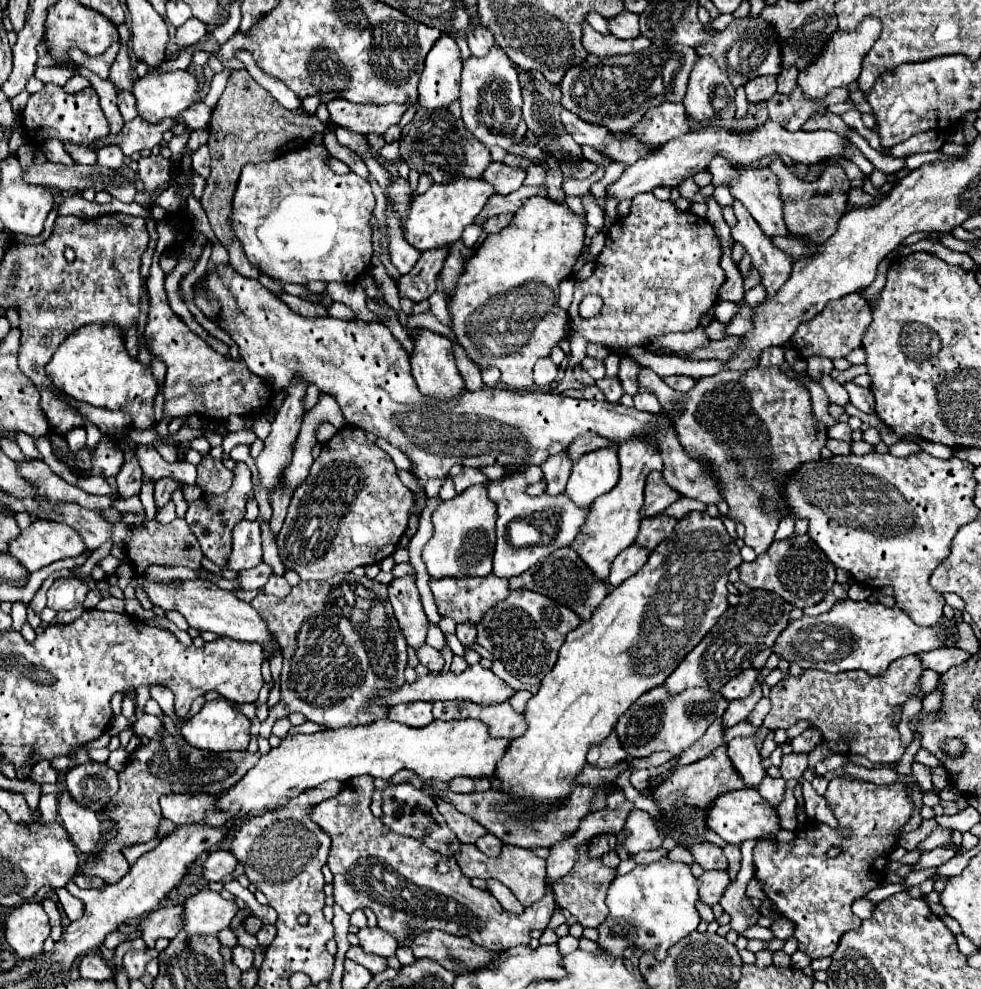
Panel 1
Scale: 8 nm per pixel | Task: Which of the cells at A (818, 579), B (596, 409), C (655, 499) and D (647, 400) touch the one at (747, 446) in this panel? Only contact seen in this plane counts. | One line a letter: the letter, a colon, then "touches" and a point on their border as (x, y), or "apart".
A: touches (766, 549)
B: touches (689, 450)
C: apart
D: touches (658, 400)

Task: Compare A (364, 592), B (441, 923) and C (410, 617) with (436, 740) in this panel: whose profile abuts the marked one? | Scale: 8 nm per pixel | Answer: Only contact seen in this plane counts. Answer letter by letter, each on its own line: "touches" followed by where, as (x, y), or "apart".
A: touches (357, 725)
B: touches (358, 775)
C: apart

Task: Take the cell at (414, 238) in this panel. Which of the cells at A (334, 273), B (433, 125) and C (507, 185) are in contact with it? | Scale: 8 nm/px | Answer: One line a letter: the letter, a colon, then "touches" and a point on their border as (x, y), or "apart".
A: apart
B: touches (457, 177)
C: touches (488, 184)

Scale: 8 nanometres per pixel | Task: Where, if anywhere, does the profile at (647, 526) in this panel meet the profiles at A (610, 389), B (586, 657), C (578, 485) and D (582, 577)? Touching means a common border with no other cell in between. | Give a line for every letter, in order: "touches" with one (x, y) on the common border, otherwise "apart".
A: apart
B: touches (665, 538)
C: apart
D: apart

